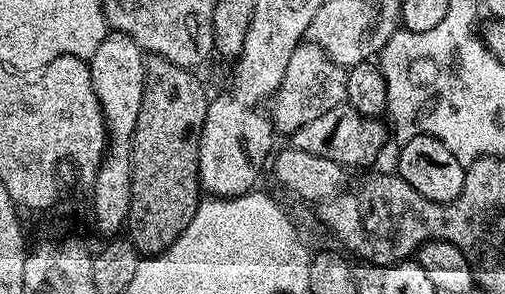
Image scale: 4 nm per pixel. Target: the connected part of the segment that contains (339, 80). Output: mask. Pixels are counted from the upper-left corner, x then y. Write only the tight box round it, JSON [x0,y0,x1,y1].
[271,41,346,133]

